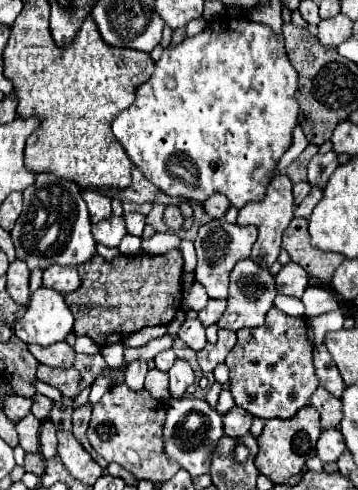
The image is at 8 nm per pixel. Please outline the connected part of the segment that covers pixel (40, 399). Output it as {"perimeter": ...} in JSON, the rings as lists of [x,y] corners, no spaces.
{"perimeter":[[[37,393],[37,395],[33,397],[33,411],[31,411],[31,413],[33,413],[39,421],[45,421],[45,419],[49,417],[51,407],[53,407],[53,401],[51,401],[49,397]]]}

